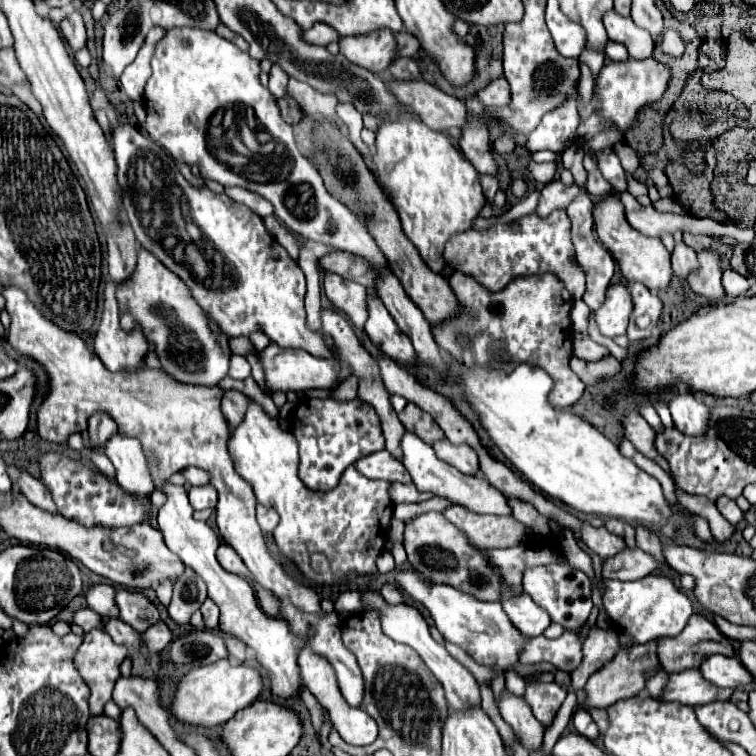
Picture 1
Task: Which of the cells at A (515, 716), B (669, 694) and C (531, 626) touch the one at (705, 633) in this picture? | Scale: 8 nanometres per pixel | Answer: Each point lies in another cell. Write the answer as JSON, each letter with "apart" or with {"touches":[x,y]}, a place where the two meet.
{"A":"apart","B":{"touches":[683,669]},"C":"apart"}

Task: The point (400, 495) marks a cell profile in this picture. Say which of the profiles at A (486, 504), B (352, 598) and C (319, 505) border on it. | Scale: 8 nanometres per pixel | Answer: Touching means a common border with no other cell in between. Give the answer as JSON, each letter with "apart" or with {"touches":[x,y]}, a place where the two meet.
{"A":{"touches":[422,490]},"B":"apart","C":{"touches":[390,494]}}

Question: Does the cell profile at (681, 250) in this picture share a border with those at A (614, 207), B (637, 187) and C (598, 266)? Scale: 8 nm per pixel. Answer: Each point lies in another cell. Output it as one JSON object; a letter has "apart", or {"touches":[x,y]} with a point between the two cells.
{"A":{"touches":[671,265]},"B":"apart","C":"apart"}

